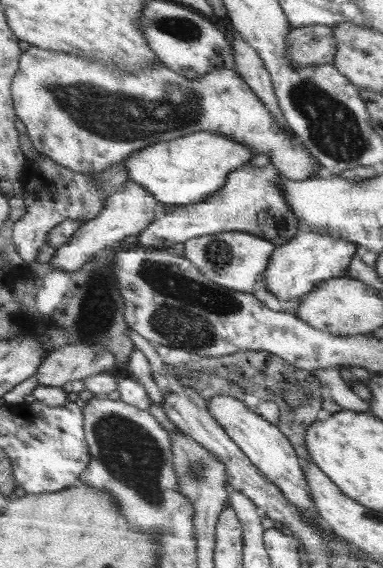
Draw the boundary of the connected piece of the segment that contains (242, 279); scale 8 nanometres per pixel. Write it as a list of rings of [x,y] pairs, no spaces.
[[[225,231],[212,235],[202,235],[184,242],[186,250],[185,259],[193,261],[198,270],[206,279],[215,284],[222,284],[231,290],[248,292],[248,289],[260,281],[268,265],[268,257],[274,251],[270,240],[261,236],[252,235],[250,232]]]

